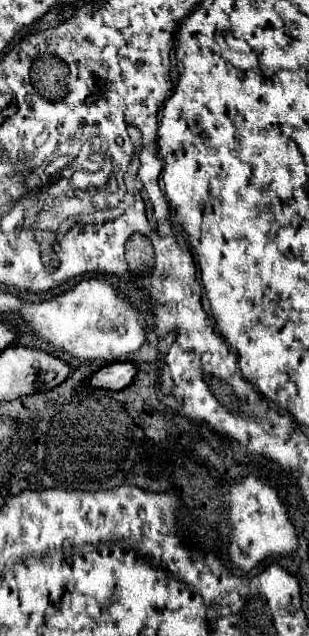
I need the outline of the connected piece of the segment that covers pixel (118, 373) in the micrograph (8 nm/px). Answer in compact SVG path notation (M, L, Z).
M113 362L85 378L85 386L103 390L121 390L133 382L137 368L131 362Z

